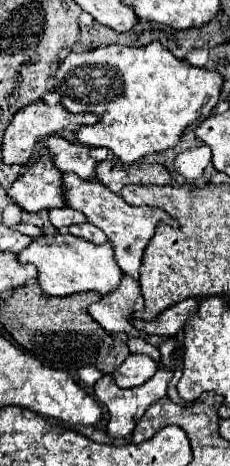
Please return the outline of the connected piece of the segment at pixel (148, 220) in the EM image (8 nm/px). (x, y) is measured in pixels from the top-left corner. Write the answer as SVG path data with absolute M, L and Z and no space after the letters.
M62 172L62 188L64 188L66 208L82 212L90 224L100 228L108 236L108 242L112 244L116 264L122 268L122 272L126 272L138 280L140 260L142 260L144 248L148 244L148 238L154 236L154 228L156 228L158 220L166 220L166 224L170 224L172 222L170 216L164 214L160 208L130 206L118 194L108 192L100 182L80 180L80 176L72 176L72 172Z

